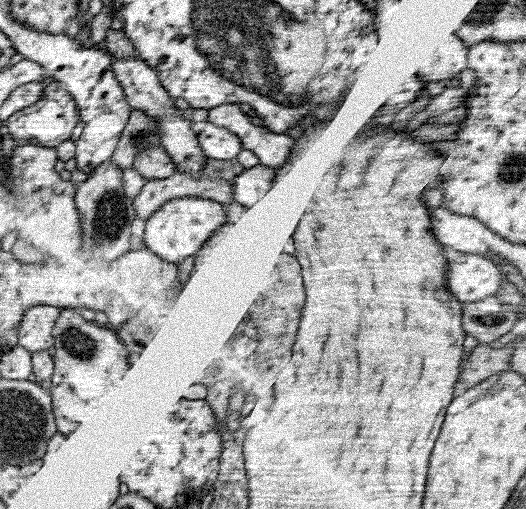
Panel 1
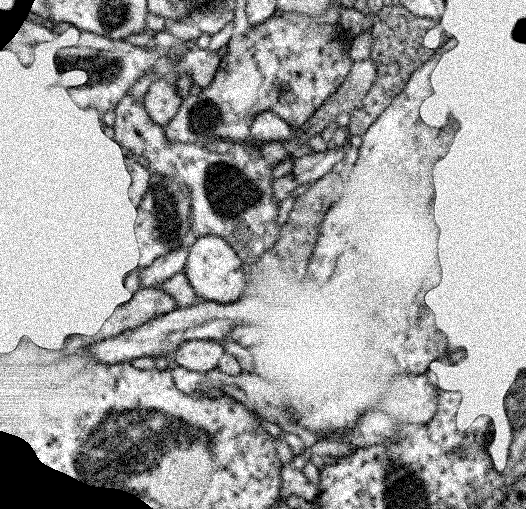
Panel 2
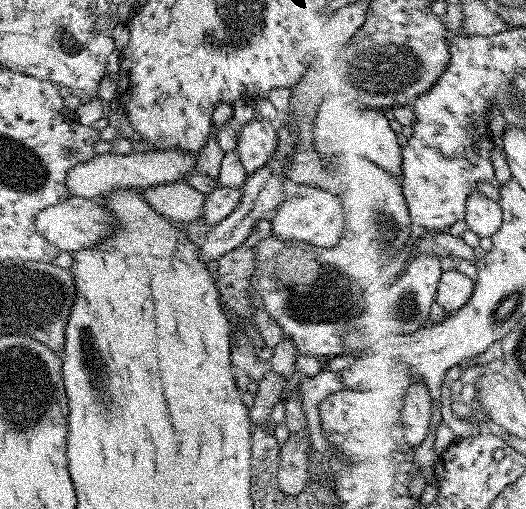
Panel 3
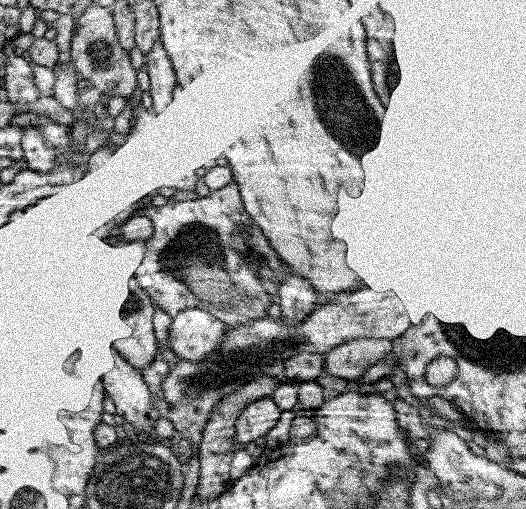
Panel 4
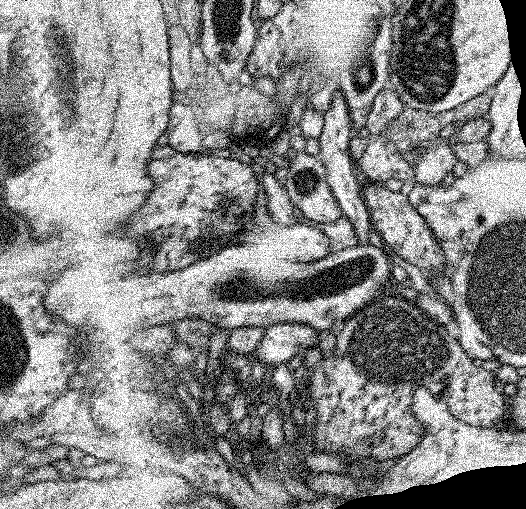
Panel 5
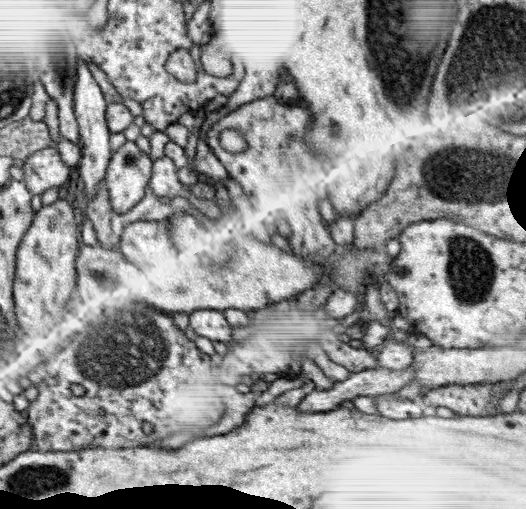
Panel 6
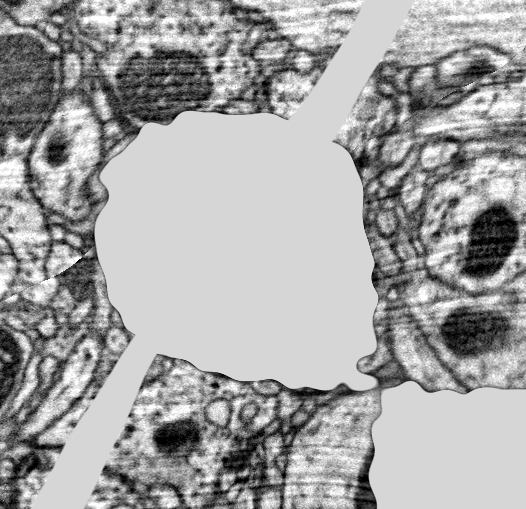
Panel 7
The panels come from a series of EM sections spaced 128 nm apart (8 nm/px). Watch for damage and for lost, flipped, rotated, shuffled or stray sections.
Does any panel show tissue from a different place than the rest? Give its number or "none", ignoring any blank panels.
none

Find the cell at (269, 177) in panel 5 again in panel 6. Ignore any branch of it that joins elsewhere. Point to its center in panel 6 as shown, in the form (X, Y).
(163, 180)

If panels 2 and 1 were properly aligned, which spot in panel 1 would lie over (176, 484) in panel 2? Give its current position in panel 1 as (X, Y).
(304, 39)

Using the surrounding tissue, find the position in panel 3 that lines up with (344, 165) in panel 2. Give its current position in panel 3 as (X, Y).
(251, 389)

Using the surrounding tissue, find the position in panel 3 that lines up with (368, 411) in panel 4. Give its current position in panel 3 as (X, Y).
(153, 129)

